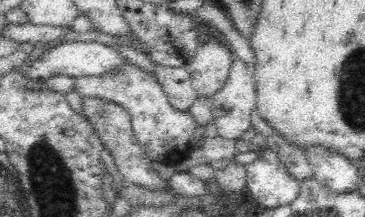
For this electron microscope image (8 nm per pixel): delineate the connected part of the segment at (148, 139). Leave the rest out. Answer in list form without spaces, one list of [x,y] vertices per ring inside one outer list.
[[[126,63],[115,75],[67,77],[51,76],[45,81],[47,87],[57,93],[66,95],[70,90],[77,91],[82,99],[93,97],[117,103],[131,116],[133,136],[146,151],[147,158],[157,161],[169,168],[177,168],[185,164],[191,151],[190,142],[195,133],[195,118],[190,110],[179,112],[169,103],[167,95],[154,74],[142,71],[139,67]]]

